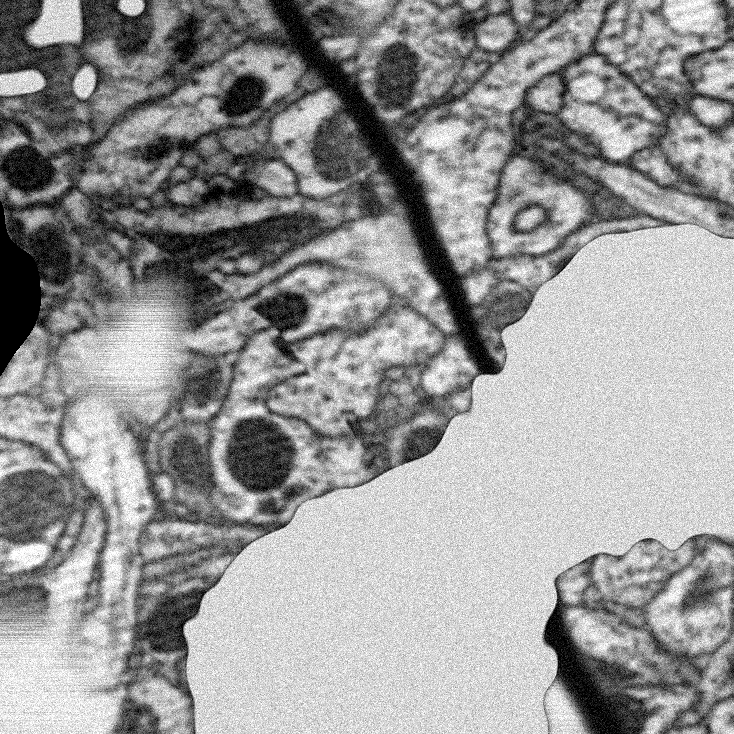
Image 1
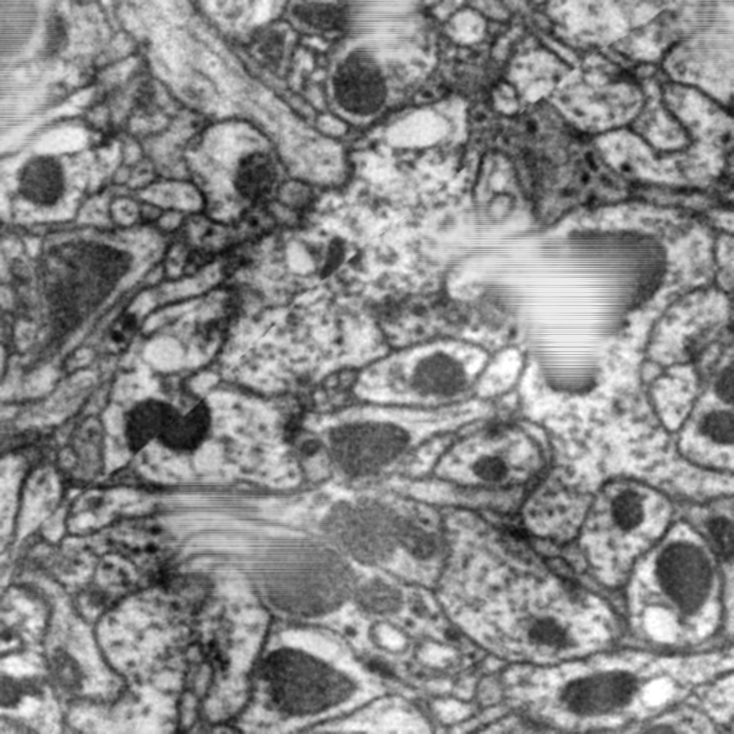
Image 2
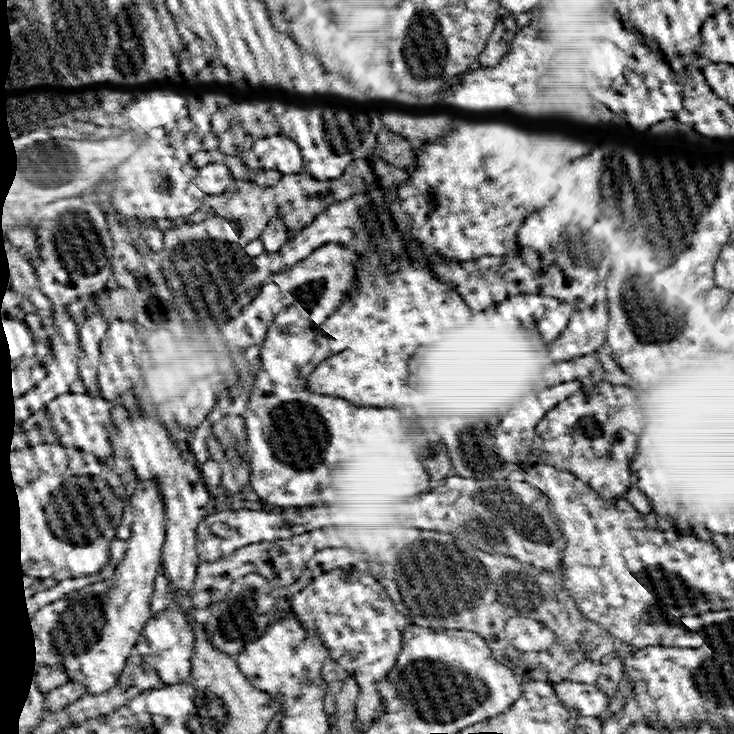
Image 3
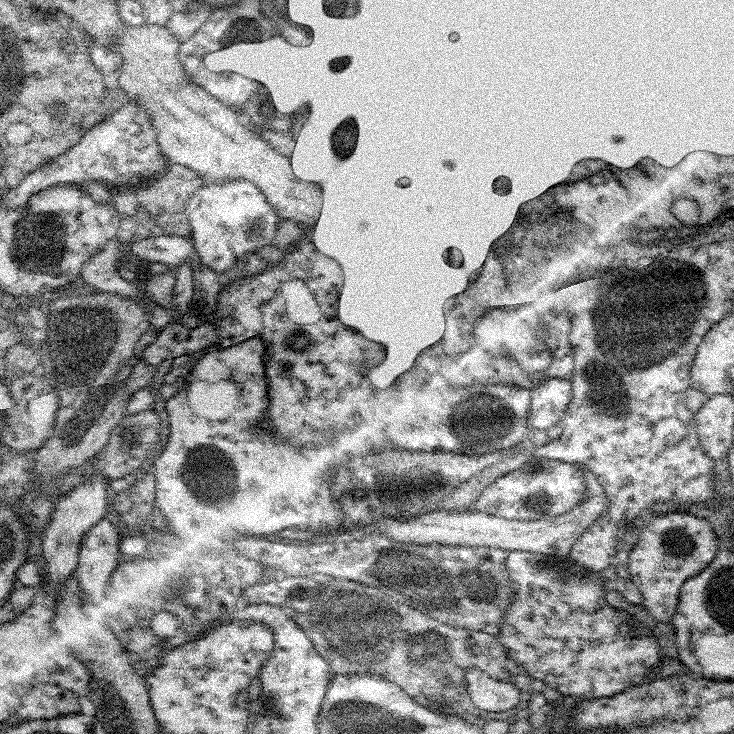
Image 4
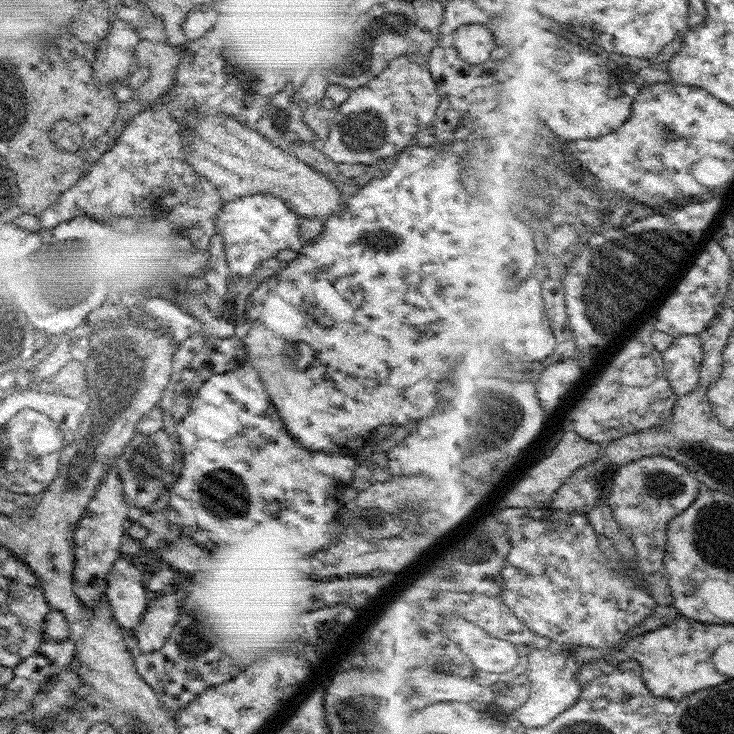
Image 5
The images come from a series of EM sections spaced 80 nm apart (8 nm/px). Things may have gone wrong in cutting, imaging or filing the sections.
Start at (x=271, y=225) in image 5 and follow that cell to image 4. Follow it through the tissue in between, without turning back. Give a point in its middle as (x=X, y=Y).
(x=229, y=219)

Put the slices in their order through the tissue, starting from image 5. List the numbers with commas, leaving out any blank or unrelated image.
5, 4, 2, 3, 1

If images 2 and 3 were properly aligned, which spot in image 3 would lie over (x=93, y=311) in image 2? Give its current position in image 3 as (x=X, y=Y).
(x=222, y=310)

